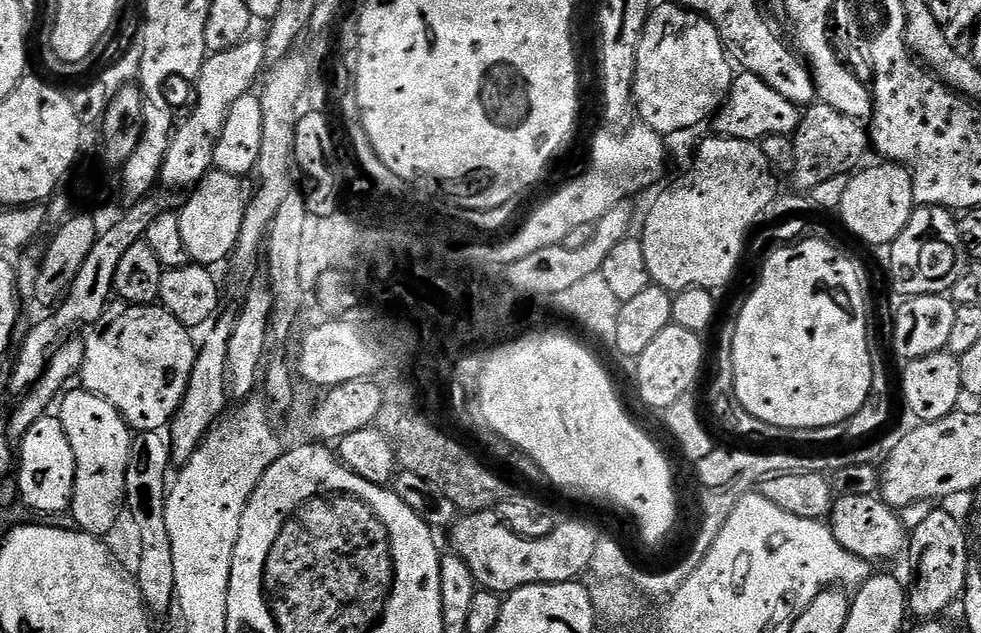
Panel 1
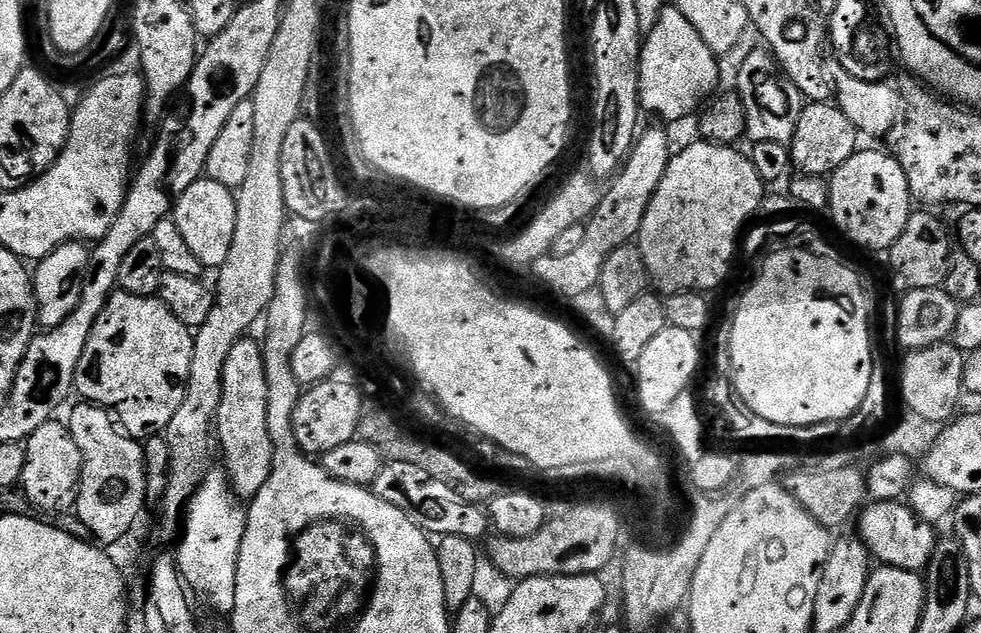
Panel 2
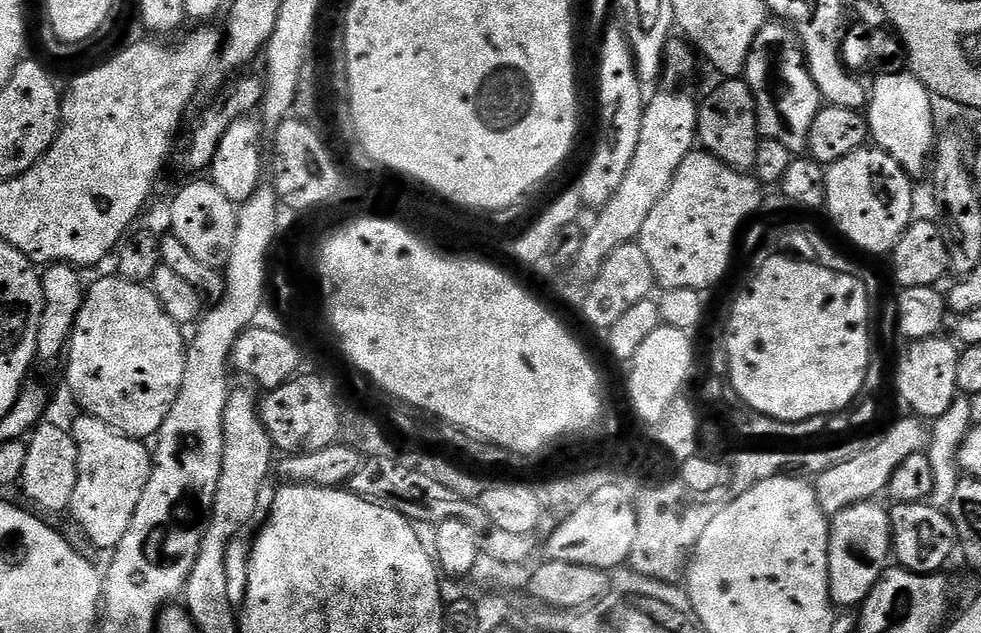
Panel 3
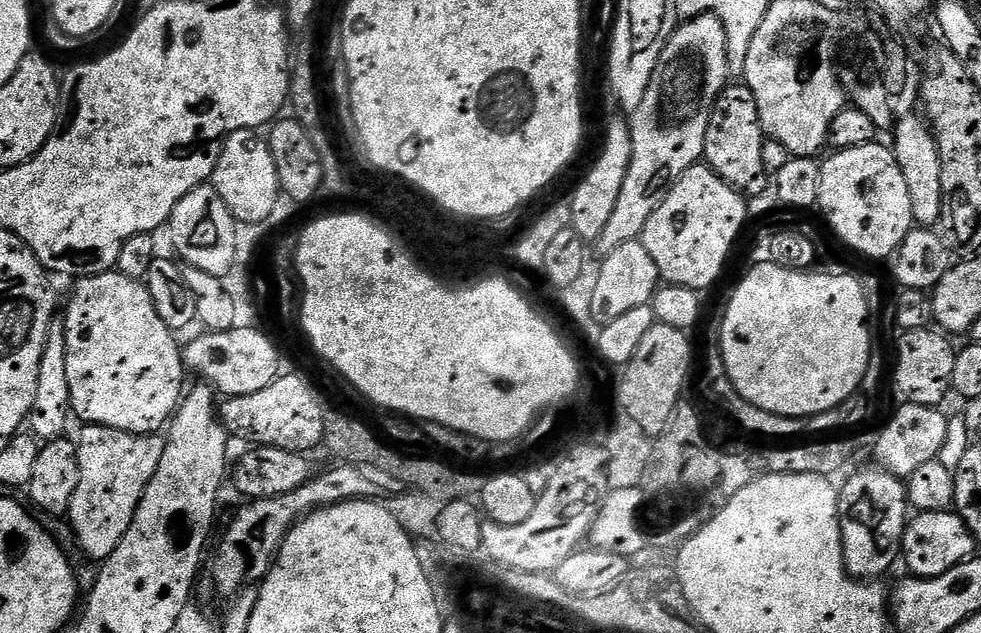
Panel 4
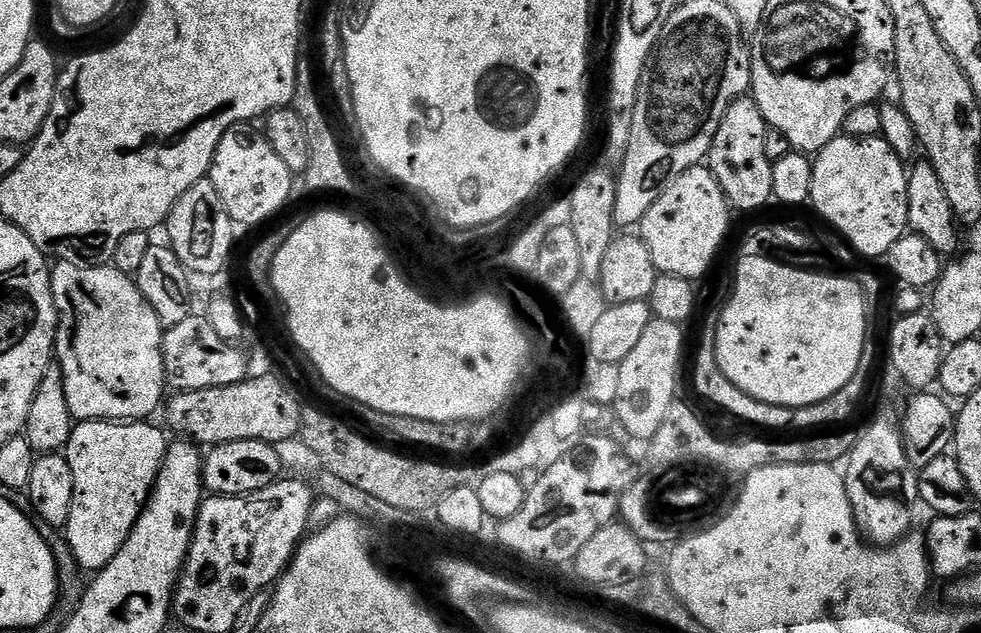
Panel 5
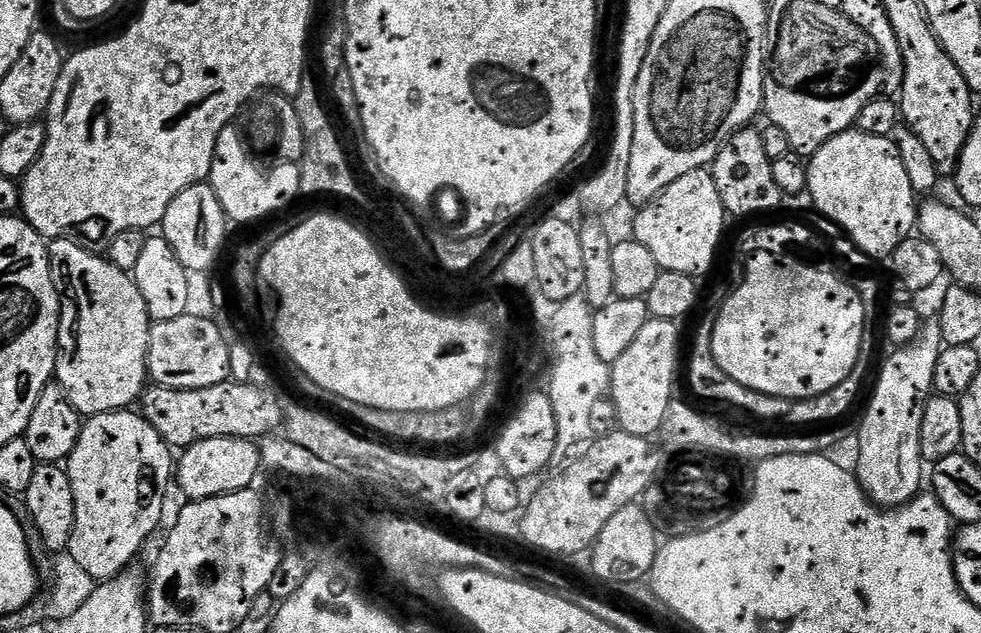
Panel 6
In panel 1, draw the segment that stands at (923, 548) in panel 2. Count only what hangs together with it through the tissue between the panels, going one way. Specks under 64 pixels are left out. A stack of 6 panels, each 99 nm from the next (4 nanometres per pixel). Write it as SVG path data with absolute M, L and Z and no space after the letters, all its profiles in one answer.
M879 495L872 496L841 496L832 505L830 513L830 527L834 538L850 554L854 554L861 562L868 560L892 560L900 551L905 551L910 536L904 530L900 521L899 511L891 508L886 501L880 499Z

